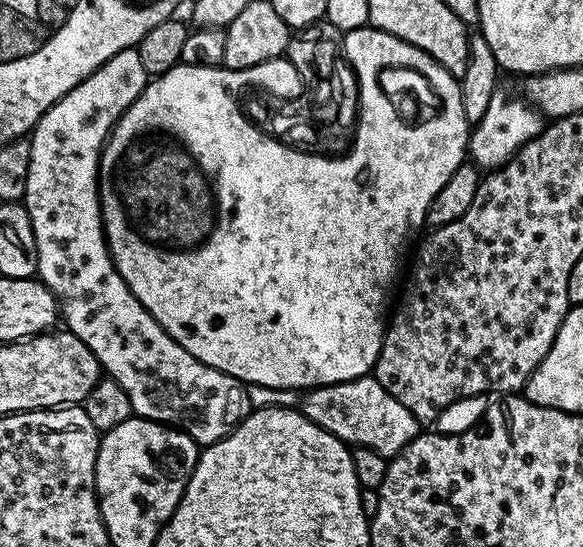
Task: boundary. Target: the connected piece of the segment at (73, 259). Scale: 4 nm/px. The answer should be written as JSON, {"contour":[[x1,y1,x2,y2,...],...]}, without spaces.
{"contour":[[127,47,121,53,109,57,109,61,105,61,105,65,101,65,93,74,85,77,85,81,81,81,81,85,77,85,69,93,65,93,65,97,61,97,61,101,54,103,39,118,39,124,36,125,35,130,30,132,29,135,31,141,31,160,29,161,29,181,27,182,25,206,29,213,29,221,33,225,33,237,37,241,37,261,39,262,37,275,41,282,55,294,62,322,63,319,67,322,64,323,66,330,72,331,77,338,85,341,85,345,89,345,89,349,97,357,100,368,110,378,115,379,117,385,121,385,121,389,125,389,125,393,131,402,131,410,138,418,152,419,155,423,166,423,180,431,186,431,187,436,193,442,206,445,216,443,225,438,231,431,231,428,245,418,252,410,253,404,248,388,235,380,231,375,221,373,217,369,197,361,197,357,193,357,193,353,189,353,181,345,177,345,177,341,173,341,173,337,169,337,169,333,165,333,165,329,161,329,161,325,145,310,141,305,141,301,137,301,137,297,133,297,129,285,125,285,125,277,121,277,117,273,115,262,111,259,111,254,107,248,107,239,103,235,103,218,101,217,101,205,99,204,99,155,103,151,103,145,107,141,107,136,111,134,111,131,115,127,115,122,123,116,125,109,129,109,129,105,133,105,133,101,137,101,137,97,141,97,141,93,147,87,148,82,149,76,145,73,145,65,141,65,141,57,138,50,135,47]]}

